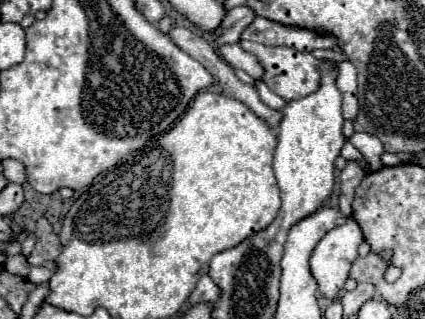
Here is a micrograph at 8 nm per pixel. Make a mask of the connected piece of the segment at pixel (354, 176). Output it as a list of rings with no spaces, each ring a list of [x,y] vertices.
[[[348,162],[340,174],[340,212],[344,216],[352,214],[354,190],[362,182],[362,176],[364,176],[364,170],[354,162]]]

